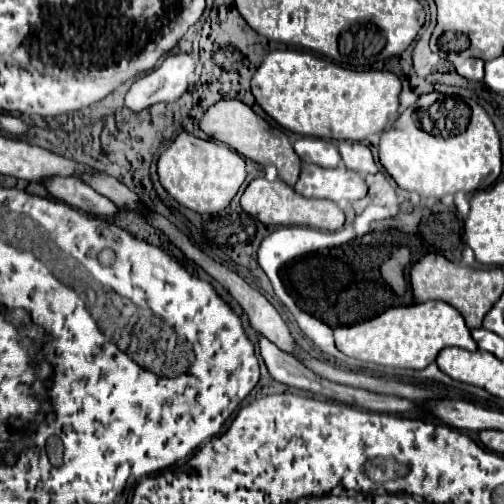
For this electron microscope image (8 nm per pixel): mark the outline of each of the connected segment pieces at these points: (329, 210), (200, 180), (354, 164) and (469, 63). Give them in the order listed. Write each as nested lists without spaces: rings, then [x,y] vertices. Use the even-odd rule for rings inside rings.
[[[266,178],[252,180],[244,190],[240,204],[248,214],[256,216],[266,226],[310,226],[320,230],[338,230],[344,224],[344,212],[338,208],[336,202],[320,200],[320,198],[304,198],[296,194],[282,180],[274,180],[274,182],[268,182]]]
[[[180,132],[174,142],[158,158],[158,176],[164,190],[182,206],[200,212],[214,214],[224,210],[236,196],[246,178],[246,164],[242,156],[218,146],[212,140],[196,138],[188,132]]]
[[[340,142],[338,148],[340,148],[340,154],[344,154],[346,168],[350,168],[354,172],[362,172],[362,174],[376,174],[378,172],[378,166],[376,166],[368,146]]]
[[[468,58],[464,64],[458,66],[458,74],[464,76],[464,78],[468,78],[468,80],[480,82],[484,78],[484,60]]]

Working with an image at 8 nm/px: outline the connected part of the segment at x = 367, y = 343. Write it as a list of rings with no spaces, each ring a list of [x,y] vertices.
[[[422,302],[412,306],[388,308],[376,318],[352,326],[334,328],[334,338],[336,348],[350,358],[390,368],[416,368],[416,370],[432,364],[442,348],[448,346],[458,346],[464,350],[478,348],[460,312],[446,302]]]

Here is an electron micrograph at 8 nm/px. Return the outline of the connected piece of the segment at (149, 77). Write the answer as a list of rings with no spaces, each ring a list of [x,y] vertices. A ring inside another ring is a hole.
[[[170,54],[160,68],[136,78],[126,94],[126,106],[140,112],[156,102],[174,102],[188,88],[188,76],[194,72],[194,60],[188,54]]]

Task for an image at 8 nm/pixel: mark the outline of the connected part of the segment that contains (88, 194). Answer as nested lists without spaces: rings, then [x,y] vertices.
[[[66,176],[46,178],[42,184],[54,198],[58,198],[78,210],[84,210],[88,214],[110,220],[118,210],[108,198],[104,198],[102,194],[98,194],[96,190],[92,190],[88,184],[80,182],[78,178],[66,178]]]

